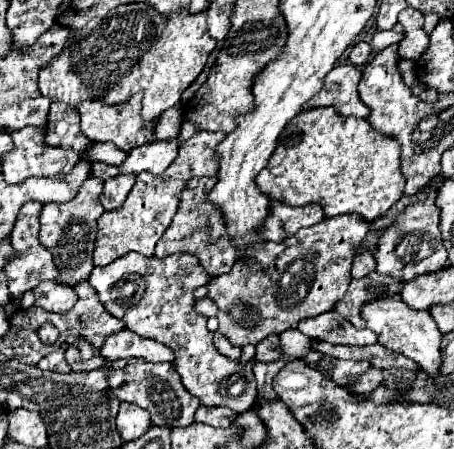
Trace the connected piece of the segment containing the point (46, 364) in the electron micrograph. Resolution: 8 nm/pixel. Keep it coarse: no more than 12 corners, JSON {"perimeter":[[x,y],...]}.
{"perimeter":[[54,350],[38,362],[40,370],[70,372],[64,350]]}

